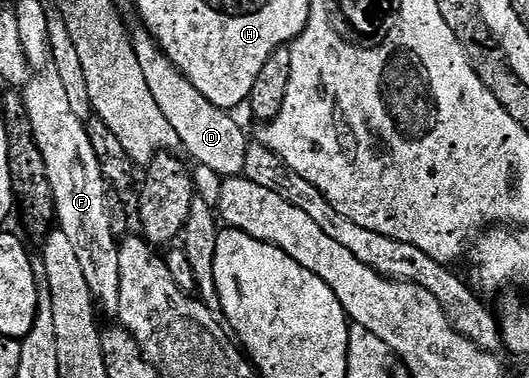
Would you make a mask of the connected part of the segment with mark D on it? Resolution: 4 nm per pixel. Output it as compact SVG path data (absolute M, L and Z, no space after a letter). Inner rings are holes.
M146 29L136 30L133 35L137 61L141 61L141 73L145 73L145 81L153 98L161 108L161 113L173 125L173 133L177 133L182 150L188 151L203 167L208 167L218 177L242 176L245 169L245 153L249 136L239 128L234 114L222 111L213 101L201 97L197 89L169 61L163 48L155 42L151 32Z

